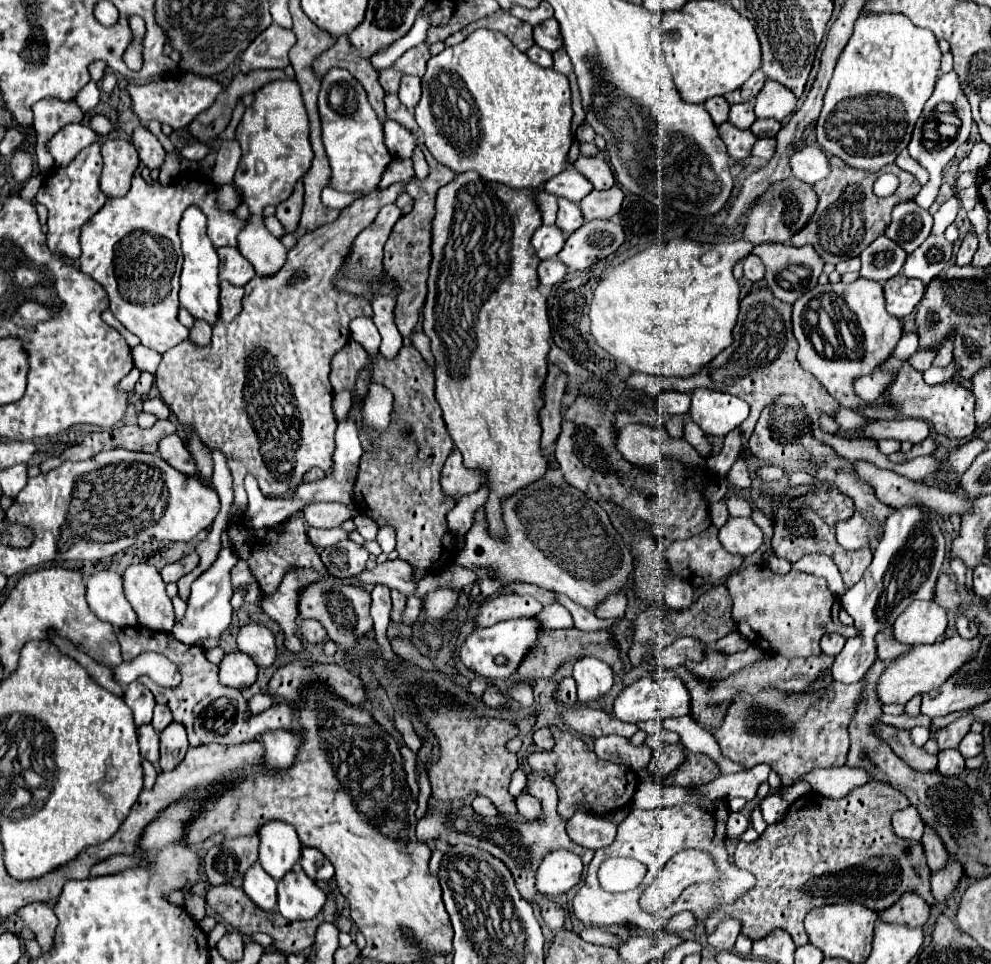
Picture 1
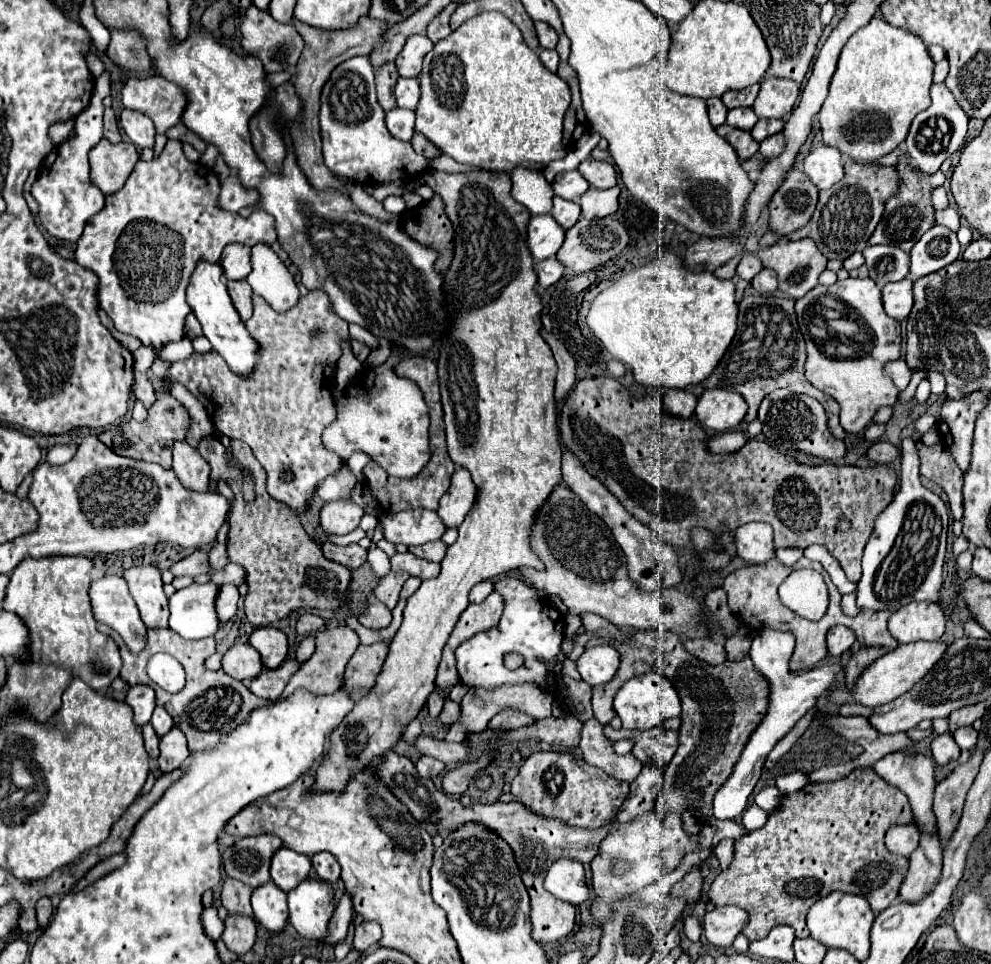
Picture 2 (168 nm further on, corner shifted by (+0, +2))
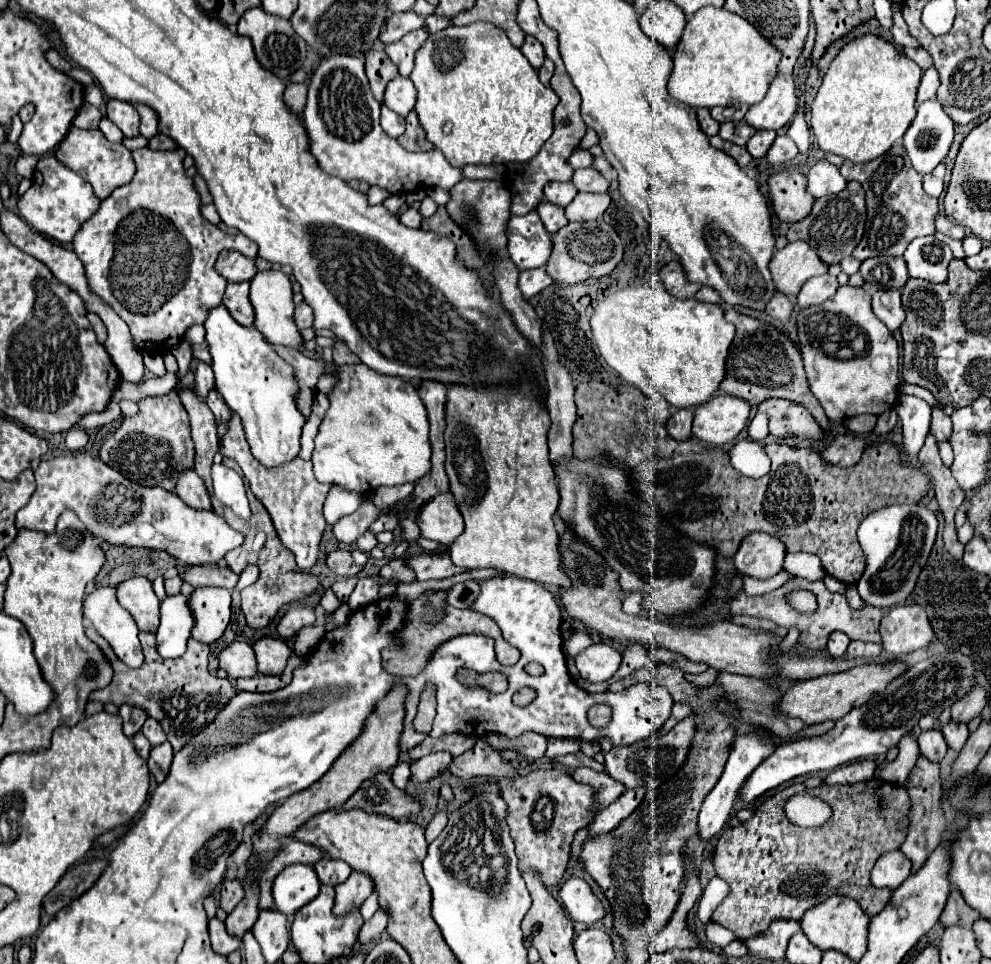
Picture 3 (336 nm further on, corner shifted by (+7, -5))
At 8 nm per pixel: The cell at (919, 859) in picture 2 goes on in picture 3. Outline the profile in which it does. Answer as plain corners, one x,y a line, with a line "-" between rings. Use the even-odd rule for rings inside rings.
922,754
916,760
916,766
912,768
908,780
906,780
906,790
910,794
912,806
910,806
910,828
906,834
906,840
900,846
900,852
906,854
912,860
912,870
918,870
930,852
942,842
942,834
946,830
946,816
942,810
942,778
940,778
940,766
926,760

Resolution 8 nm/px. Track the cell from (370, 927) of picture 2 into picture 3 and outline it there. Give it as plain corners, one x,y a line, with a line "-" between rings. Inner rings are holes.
380,908
368,922
364,922
364,926
362,926
362,930
360,930
360,942
366,944
366,942
370,942
372,938
376,938
378,934
382,934
384,928
386,928
386,924
388,924
386,910

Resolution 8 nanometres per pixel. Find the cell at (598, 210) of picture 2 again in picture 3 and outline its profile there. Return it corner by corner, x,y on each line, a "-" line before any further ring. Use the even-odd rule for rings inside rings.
576,194
576,198
566,206
566,218
572,222
598,220
610,206
608,194

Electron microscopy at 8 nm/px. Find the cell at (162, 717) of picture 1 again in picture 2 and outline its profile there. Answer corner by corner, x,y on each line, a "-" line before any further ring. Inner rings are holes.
157,707
157,709
155,709
155,713
153,713
153,717
151,717
151,725
155,727
157,735
159,735
159,737
163,737
163,735
173,727
173,719
169,717
169,713
167,713
165,709

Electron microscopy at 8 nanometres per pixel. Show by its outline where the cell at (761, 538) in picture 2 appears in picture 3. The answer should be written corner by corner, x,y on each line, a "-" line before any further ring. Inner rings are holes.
752,532
742,540
740,550
734,556
734,564
740,574
766,580
784,568
784,558
786,546
778,538

